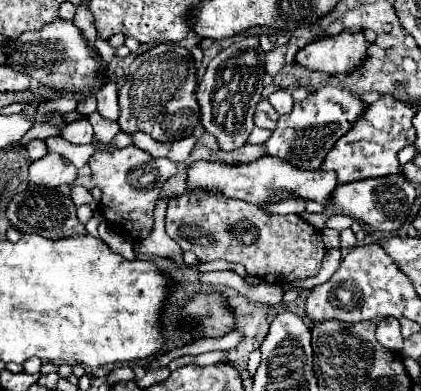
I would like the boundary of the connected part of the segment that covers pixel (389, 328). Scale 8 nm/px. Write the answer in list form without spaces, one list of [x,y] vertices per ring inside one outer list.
[[[382,317],[376,327],[376,339],[390,351],[404,355],[404,337],[400,335],[400,323],[394,317]]]

